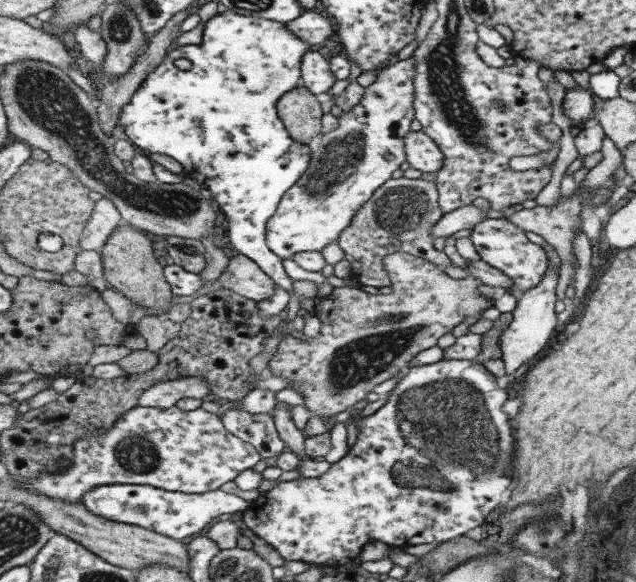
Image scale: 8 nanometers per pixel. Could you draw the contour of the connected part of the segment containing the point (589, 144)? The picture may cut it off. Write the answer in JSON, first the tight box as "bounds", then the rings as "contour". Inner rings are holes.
{"bounds":[563,119,605,176],"contour":[[[597,119],[591,121],[587,120],[584,127],[574,133],[574,142],[577,151],[579,152],[579,156],[572,162],[570,167],[567,168],[563,176],[569,176],[570,173],[573,174],[582,168],[582,161],[585,160],[587,156],[602,152],[603,137],[605,135],[604,128]]]}

